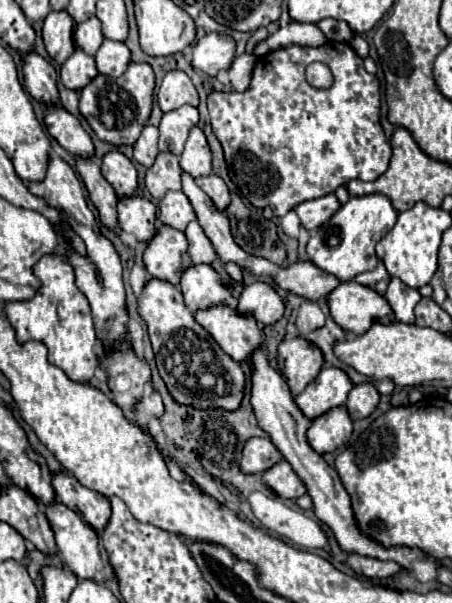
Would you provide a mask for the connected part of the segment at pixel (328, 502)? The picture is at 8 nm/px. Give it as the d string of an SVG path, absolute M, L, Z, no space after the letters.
M256 348L248 364L252 366L252 388L250 388L250 404L256 414L258 426L270 436L274 446L282 452L282 456L288 460L288 464L294 468L294 472L300 476L300 480L306 486L306 492L310 494L314 502L314 514L320 522L324 522L336 536L338 544L346 552L356 552L360 556L376 556L378 560L394 560L402 568L410 568L414 560L424 558L424 554L416 548L404 548L404 546L390 546L384 548L382 544L376 544L374 540L368 540L366 536L360 536L360 530L356 528L356 520L352 520L352 504L348 504L348 492L344 492L344 486L340 484L340 478L336 476L336 470L324 462L324 458L314 452L306 440L306 430L310 420L298 410L294 404L292 394L288 392L288 384L284 384L284 378L268 364L266 350Z

